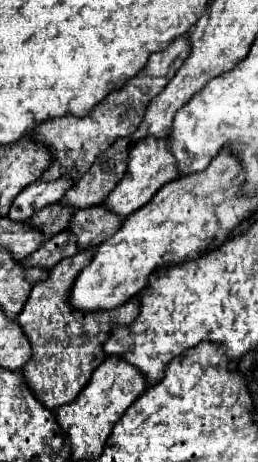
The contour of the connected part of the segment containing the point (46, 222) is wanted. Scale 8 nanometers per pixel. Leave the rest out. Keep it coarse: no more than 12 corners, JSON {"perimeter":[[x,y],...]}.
{"perimeter":[[60,203],[36,211],[30,223],[50,239],[68,229],[72,207]]}

